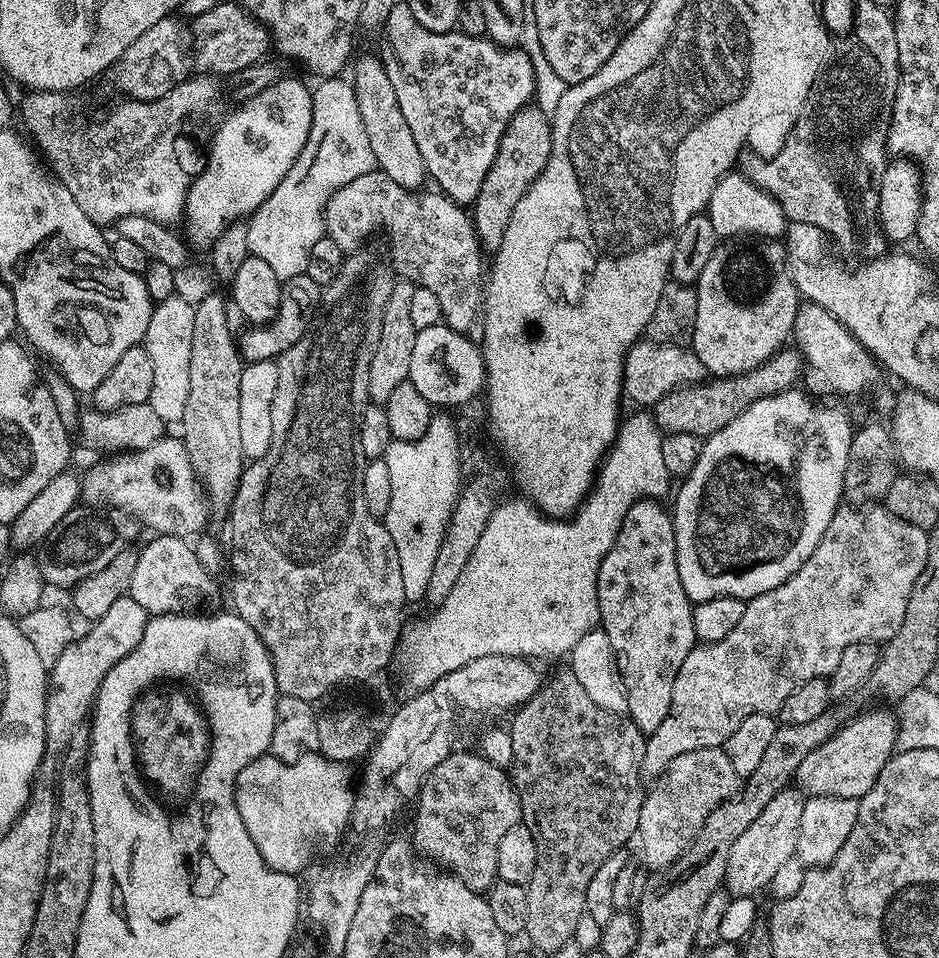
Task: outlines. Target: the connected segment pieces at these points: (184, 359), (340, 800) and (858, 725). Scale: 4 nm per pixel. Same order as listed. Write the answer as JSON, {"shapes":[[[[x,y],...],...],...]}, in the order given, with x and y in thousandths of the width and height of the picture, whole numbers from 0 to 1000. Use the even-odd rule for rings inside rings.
{"shapes":[[[[186,307],[169,314],[163,320],[151,362],[160,370],[164,385],[164,403],[157,421],[179,445],[191,444],[196,437],[198,414],[202,411],[202,357],[207,357],[206,314]]],[[[282,787],[265,795],[251,809],[251,840],[258,850],[258,862],[262,862],[267,878],[275,885],[275,891],[288,904],[300,912],[315,914],[332,898],[337,884],[344,877],[358,877],[362,867],[372,863],[375,855],[375,832],[377,810],[367,799],[358,793],[349,793],[340,787],[321,787],[312,797],[297,793],[293,787]]],[[[933,737],[930,743],[920,743],[907,753],[896,755],[884,771],[875,775],[871,783],[863,783],[850,800],[846,818],[857,832],[887,831],[888,833],[909,833],[922,830],[927,820],[939,808],[939,800],[955,784],[955,748],[945,743],[945,738]]]]}

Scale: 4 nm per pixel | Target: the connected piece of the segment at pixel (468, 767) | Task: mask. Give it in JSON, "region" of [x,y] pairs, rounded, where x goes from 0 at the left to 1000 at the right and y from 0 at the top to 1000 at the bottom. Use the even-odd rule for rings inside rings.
{"region":[[[483,783],[458,804],[441,842],[443,861],[437,880],[444,890],[448,895],[457,894],[452,896],[474,911],[487,914],[501,929],[519,932],[530,918],[530,879],[543,862],[555,859],[554,838],[544,809],[526,800],[510,784]]]}

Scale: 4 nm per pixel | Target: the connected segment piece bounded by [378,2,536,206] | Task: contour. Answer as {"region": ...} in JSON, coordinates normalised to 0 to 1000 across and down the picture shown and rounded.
{"region":[[[430,2],[415,10],[408,38],[403,57],[424,101],[424,115],[428,115],[437,132],[441,148],[445,148],[453,181],[482,212],[502,214],[530,161],[539,132],[554,113],[563,112],[565,104],[562,103],[571,96],[571,71],[565,61],[557,54],[557,49],[534,50],[519,37],[498,38],[489,31],[462,35],[441,23],[441,15],[437,15]]]}

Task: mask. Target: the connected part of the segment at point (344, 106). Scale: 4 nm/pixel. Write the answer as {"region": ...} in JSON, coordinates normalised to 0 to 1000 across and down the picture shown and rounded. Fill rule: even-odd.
{"region":[[[345,81],[338,88],[341,89],[331,93],[332,130],[326,152],[322,152],[305,186],[296,190],[296,198],[292,198],[292,203],[288,203],[288,207],[283,207],[283,211],[279,211],[279,215],[275,215],[275,219],[263,231],[265,264],[285,275],[288,282],[292,282],[292,286],[300,294],[323,285],[334,253],[339,253],[347,244],[345,217],[349,213],[350,205],[368,194],[368,190],[400,175],[400,166],[386,132],[386,119],[381,119],[381,106],[374,87],[366,81]]]}

